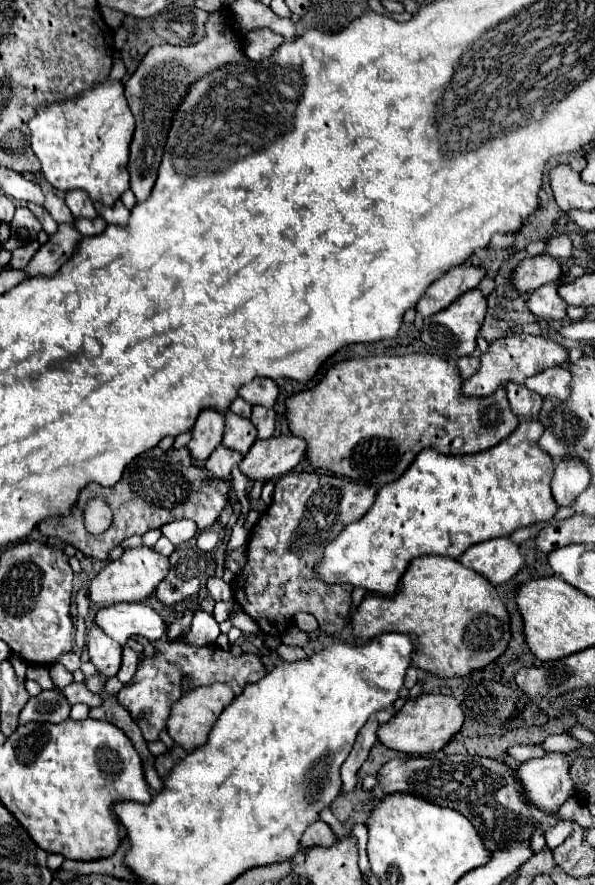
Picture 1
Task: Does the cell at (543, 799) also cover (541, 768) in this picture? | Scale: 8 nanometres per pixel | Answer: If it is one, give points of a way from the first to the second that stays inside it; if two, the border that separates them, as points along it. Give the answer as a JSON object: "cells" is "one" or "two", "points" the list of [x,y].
{"cells":"one","points":[[542,782]]}

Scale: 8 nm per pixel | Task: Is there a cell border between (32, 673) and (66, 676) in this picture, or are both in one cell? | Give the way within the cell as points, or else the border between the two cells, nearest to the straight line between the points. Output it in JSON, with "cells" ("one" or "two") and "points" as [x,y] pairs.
{"cells":"two","points":[[49,666],[49,672],[55,686]]}

